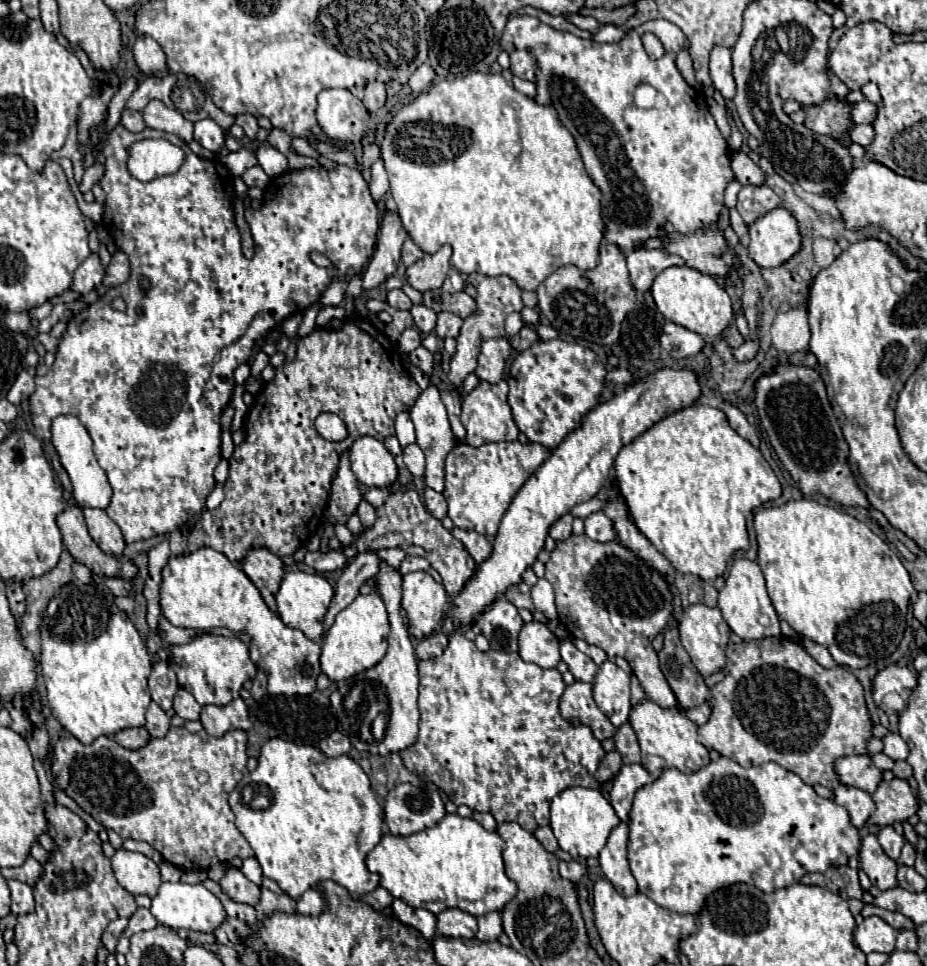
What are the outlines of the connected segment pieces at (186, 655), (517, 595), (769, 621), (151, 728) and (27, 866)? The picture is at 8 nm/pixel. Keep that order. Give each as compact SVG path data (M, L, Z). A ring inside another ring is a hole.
M206 634L188 644L172 646L172 668L178 676L178 684L188 690L198 704L228 704L238 698L238 692L246 680L256 676L256 664L250 658L250 648L234 636Z
M518 584L518 586L510 588L504 598L508 598L516 608L528 608L530 612L534 610L532 596L530 596L530 586L528 584Z
M746 558L734 560L734 564L728 572L728 578L724 582L724 588L720 590L718 608L722 610L722 616L724 616L726 624L742 640L760 640L760 638L766 638L766 636L780 636L778 616L776 616L776 610L774 610L774 606L768 598L762 570L752 560L746 560Z
M150 702L148 710L146 710L146 726L144 728L148 730L148 734L152 738L162 738L162 736L166 736L168 728L170 728L170 718L164 714L162 708L158 708L158 704Z
M28 856L22 866L14 868L14 878L20 880L20 882L26 882L28 886L34 886L40 874L42 874L42 866L32 856Z

